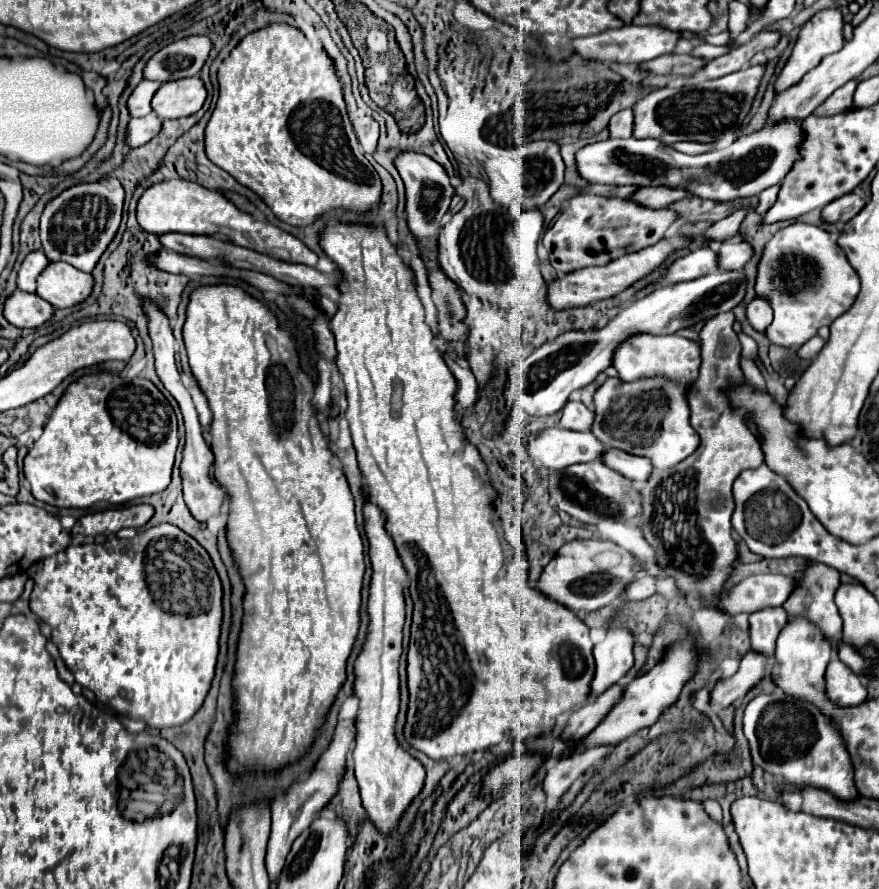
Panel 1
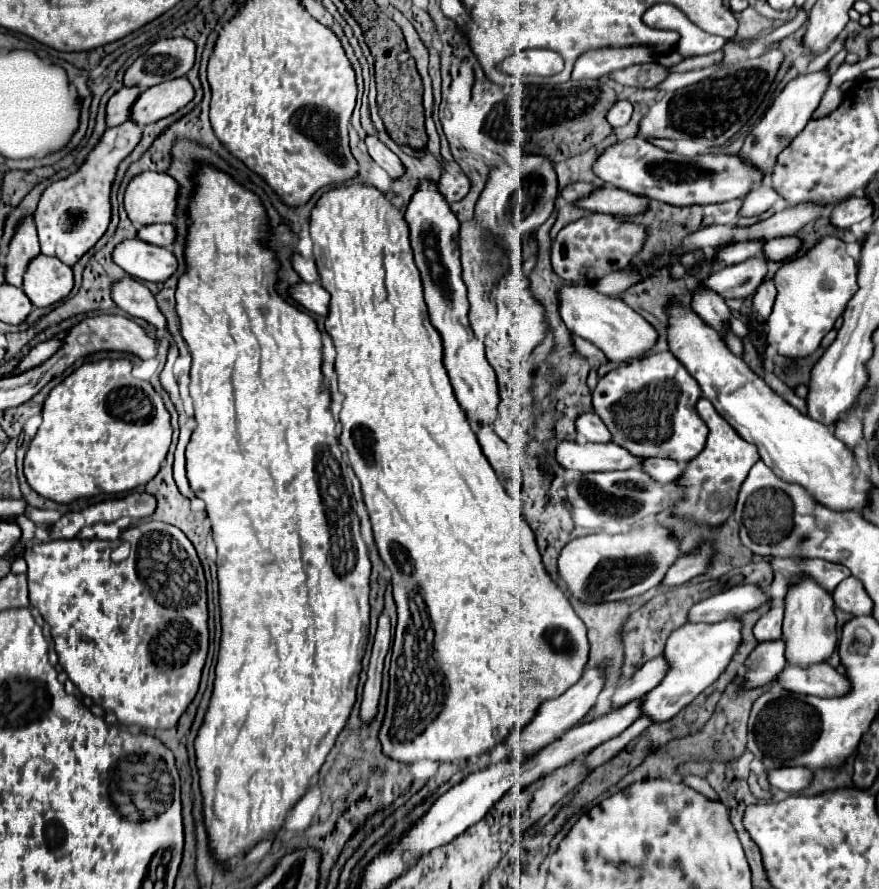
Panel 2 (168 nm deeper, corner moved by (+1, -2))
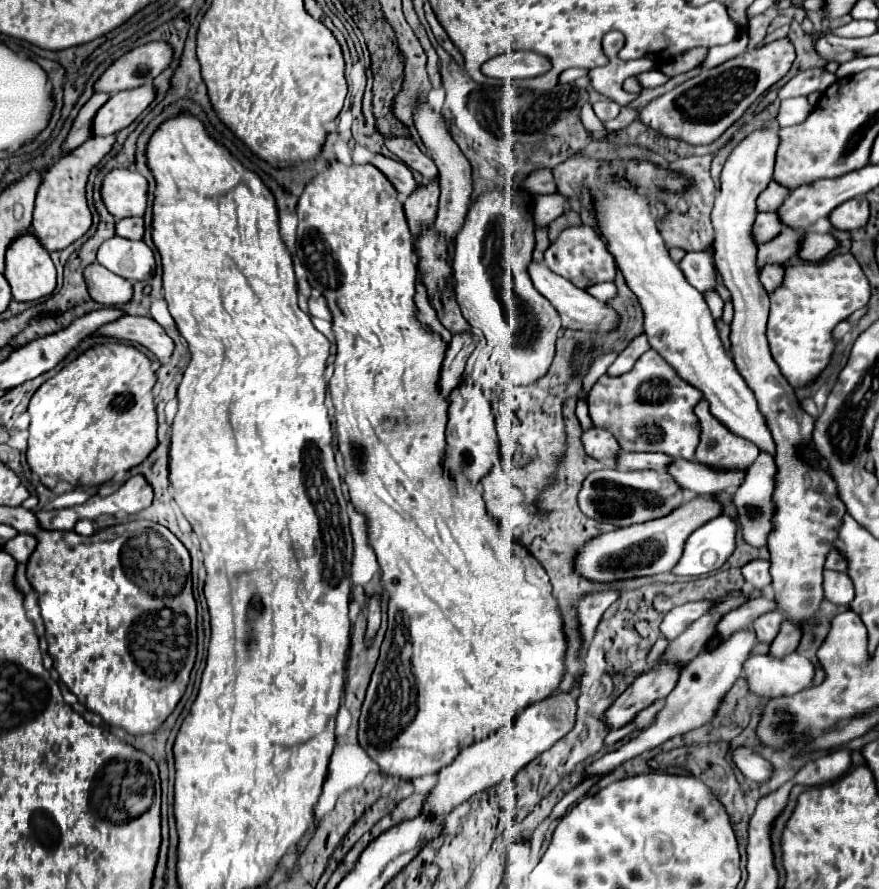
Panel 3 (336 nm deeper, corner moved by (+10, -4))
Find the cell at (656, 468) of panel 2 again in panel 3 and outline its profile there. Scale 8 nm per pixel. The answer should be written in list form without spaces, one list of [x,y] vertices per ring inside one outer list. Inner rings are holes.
[[[686,459],[672,461],[668,471],[682,489],[706,495],[720,493],[728,487],[738,487],[742,485],[742,477],[746,477],[746,471],[742,469],[738,473],[718,473],[718,469],[710,469],[710,465]]]

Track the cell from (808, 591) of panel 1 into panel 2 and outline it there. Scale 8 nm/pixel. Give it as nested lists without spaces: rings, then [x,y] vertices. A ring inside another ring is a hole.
[[[787,557],[787,559],[773,559],[773,583],[769,587],[769,595],[775,603],[783,603],[787,591],[799,583],[801,579],[811,579],[819,583],[825,591],[833,593],[837,583],[847,579],[851,573],[843,565],[835,565],[823,559],[801,559],[801,557]]]

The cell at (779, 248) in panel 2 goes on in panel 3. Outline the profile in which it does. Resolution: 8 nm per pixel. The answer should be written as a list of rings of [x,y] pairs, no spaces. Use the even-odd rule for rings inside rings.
[[[808,231],[806,237],[802,239],[802,249],[798,253],[800,259],[806,261],[822,261],[828,257],[828,253],[832,253],[838,247],[838,239],[832,235],[820,235],[814,231]]]

